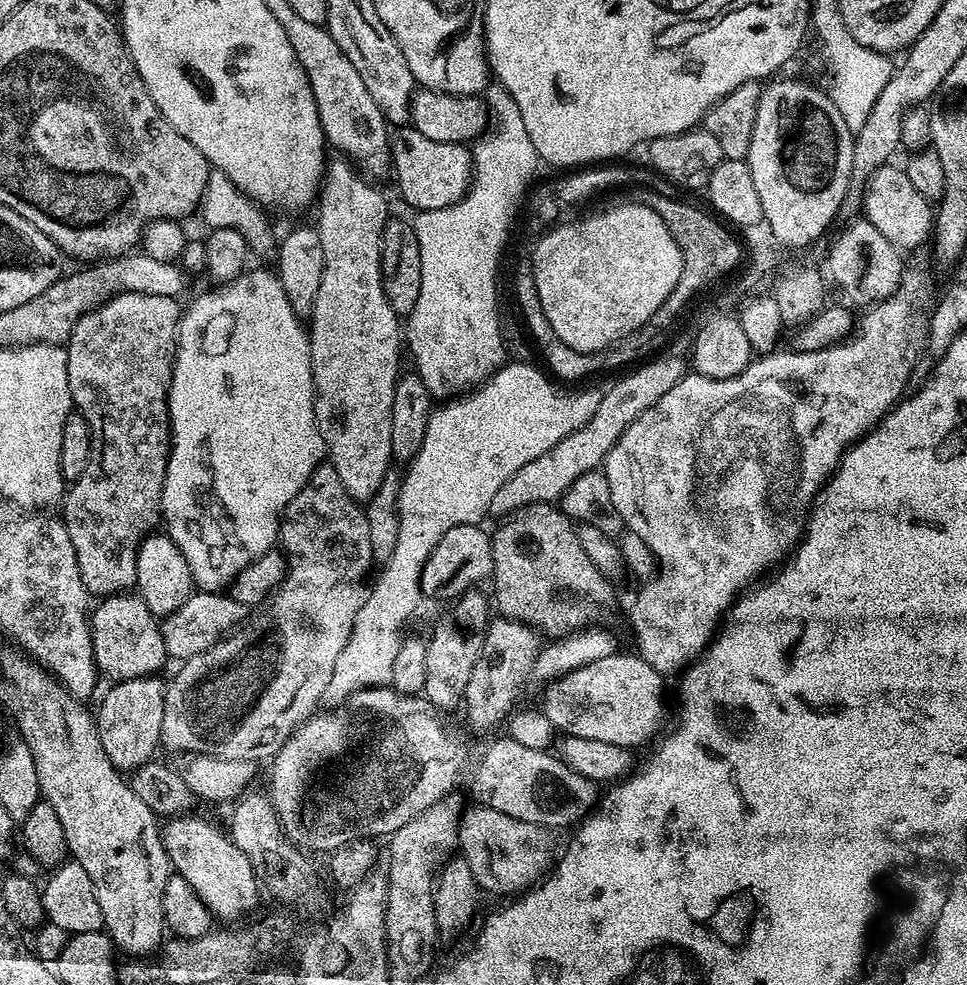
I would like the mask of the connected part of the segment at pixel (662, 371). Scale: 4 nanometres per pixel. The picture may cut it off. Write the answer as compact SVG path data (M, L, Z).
M664 356L653 364L644 364L641 368L633 367L624 374L629 376L622 377L608 390L603 391L597 411L588 423L560 440L549 452L522 466L500 486L492 498L490 512L504 518L532 504L559 501L576 478L595 471L603 463L609 450L630 426L630 422L638 419L650 406L654 406L654 402L658 402L658 398L662 398L662 394L666 394L670 386L674 386L686 375L684 362L686 366L685 357L683 360L680 356Z

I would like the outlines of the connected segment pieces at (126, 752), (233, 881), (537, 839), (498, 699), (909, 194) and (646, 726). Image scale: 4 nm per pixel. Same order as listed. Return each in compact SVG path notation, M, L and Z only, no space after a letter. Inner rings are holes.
M155 675L139 676L129 680L121 680L111 685L112 689L104 696L104 701L100 704L100 709L95 709L96 729L98 738L102 738L102 750L106 750L106 758L114 767L119 768L121 773L128 774L142 765L149 763L156 752L156 748L161 747L160 735L162 734L162 714L164 713L164 690L165 681Z
M177 815L163 825L162 835L164 838L164 849L168 852L168 863L174 869L175 875L181 876L192 887L198 899L208 907L209 912L212 913L217 921L239 921L241 919L239 916L243 912L252 912L255 910L256 903L260 900L260 894L262 896L261 881L257 879L246 854L235 845L232 837L230 837L229 833L223 827L220 829L218 825L211 824L208 820L203 820L200 816L192 815Z
M477 803L476 808L465 807L460 814L460 842L458 845L458 852L461 857L469 864L470 871L477 880L481 889L485 893L488 892L512 892L508 894L520 894L525 890L531 889L533 885L544 879L546 873L551 869L554 863L554 852L552 856L552 840L549 829L545 828L543 824L535 824L534 822L522 822L522 818L510 818L510 814L502 814L502 810L494 810L488 807L487 804Z
M496 618L489 623L482 650L478 650L478 658L474 662L474 670L470 670L470 682L466 682L462 701L463 711L468 711L468 724L474 731L492 732L507 721L517 707L516 699L524 683L532 676L532 667L541 647L541 633L521 620Z
M892 162L885 164L869 178L868 189L864 192L863 215L898 249L927 245L934 227L933 205L922 194L918 194L918 190L914 190L907 171L894 165Z
M617 650L611 656L598 658L586 666L578 666L578 670L570 670L559 680L549 683L545 687L548 689L544 692L542 705L544 716L550 718L550 722L564 736L595 738L598 742L610 742L614 746L631 749L647 740L655 741L661 735L660 727L664 724L665 677L639 654L631 655L627 656L623 650Z

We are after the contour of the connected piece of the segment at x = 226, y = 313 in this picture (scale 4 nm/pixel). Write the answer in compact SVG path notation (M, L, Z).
M275 271L251 272L231 280L228 284L213 287L213 292L200 296L192 305L187 305L180 318L180 330L176 333L176 359L172 361L172 385L168 391L168 420L172 423L172 447L168 449L168 465L164 475L164 487L160 489L160 511L167 535L182 550L186 562L190 566L192 583L202 592L220 592L227 589L236 576L252 563L254 556L236 541L232 532L252 532L264 520L265 545L277 543L280 530L280 519L287 513L289 504L297 496L301 488L307 484L317 464L325 459L324 439L316 425L314 414L314 398L316 391L312 385L312 359L310 358L310 342L308 332L302 325L301 317L290 306L286 298L286 290L282 290L282 282Z

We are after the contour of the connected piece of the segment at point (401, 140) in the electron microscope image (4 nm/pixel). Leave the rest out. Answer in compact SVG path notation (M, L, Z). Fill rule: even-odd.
M400 126L391 133L392 172L396 176L396 184L400 187L400 196L413 210L432 211L459 202L468 193L468 186L472 181L472 154L464 144L450 142L430 142L426 134L417 128Z

